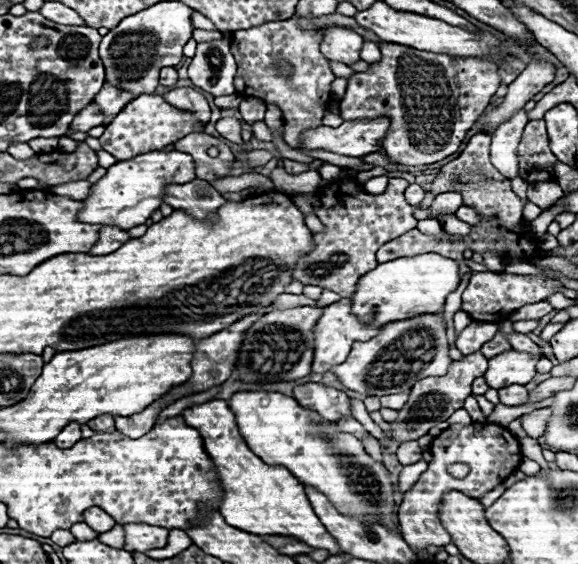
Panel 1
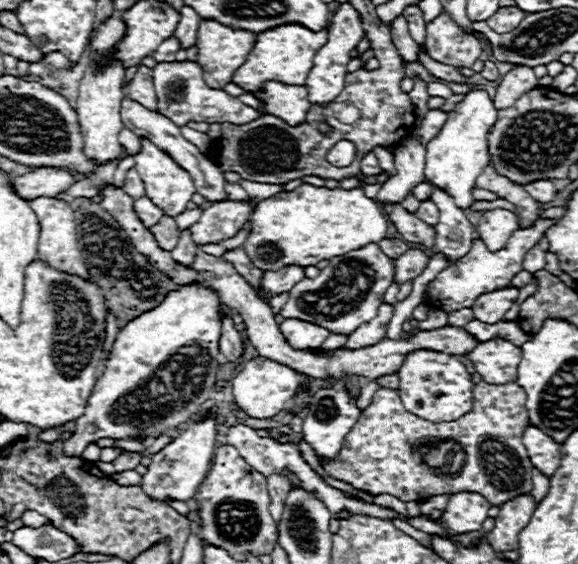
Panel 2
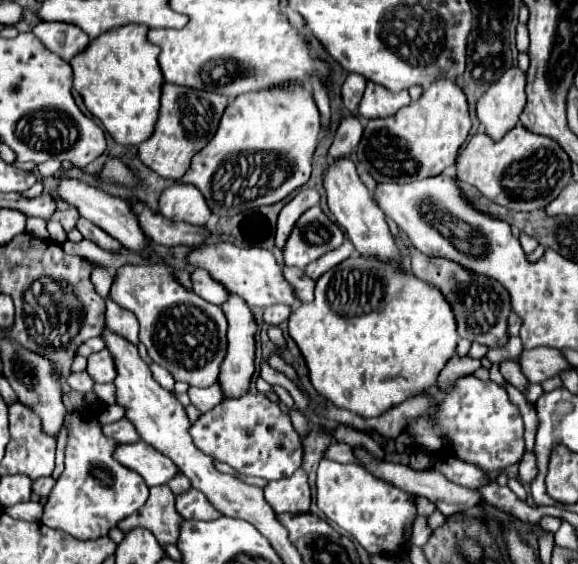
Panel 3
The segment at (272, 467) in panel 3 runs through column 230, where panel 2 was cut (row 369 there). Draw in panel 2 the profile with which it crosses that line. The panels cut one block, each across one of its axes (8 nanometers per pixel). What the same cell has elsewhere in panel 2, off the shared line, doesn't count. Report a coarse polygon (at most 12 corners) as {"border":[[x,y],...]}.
{"border":[[406,354],[396,374],[410,414],[452,422],[472,410],[458,356]]}

